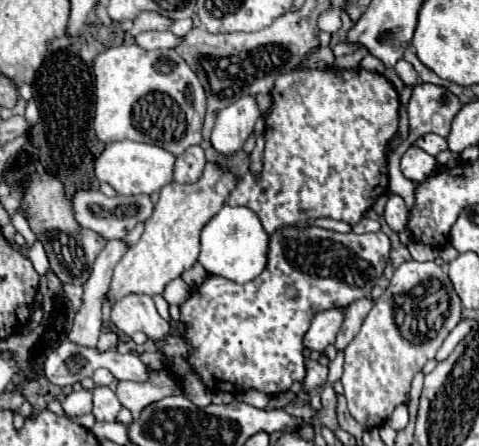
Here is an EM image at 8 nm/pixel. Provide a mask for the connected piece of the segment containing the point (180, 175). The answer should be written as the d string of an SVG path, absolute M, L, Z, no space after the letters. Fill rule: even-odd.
M199 145L187 147L187 151L175 159L173 179L177 183L195 183L195 179L199 179L199 175L203 173L203 167L205 167L203 149Z

